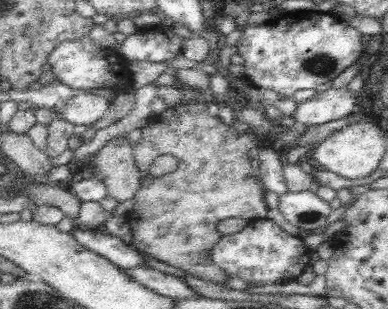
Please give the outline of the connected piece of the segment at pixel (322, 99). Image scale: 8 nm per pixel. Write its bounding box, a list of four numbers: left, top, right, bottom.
[291,88,355,130]

